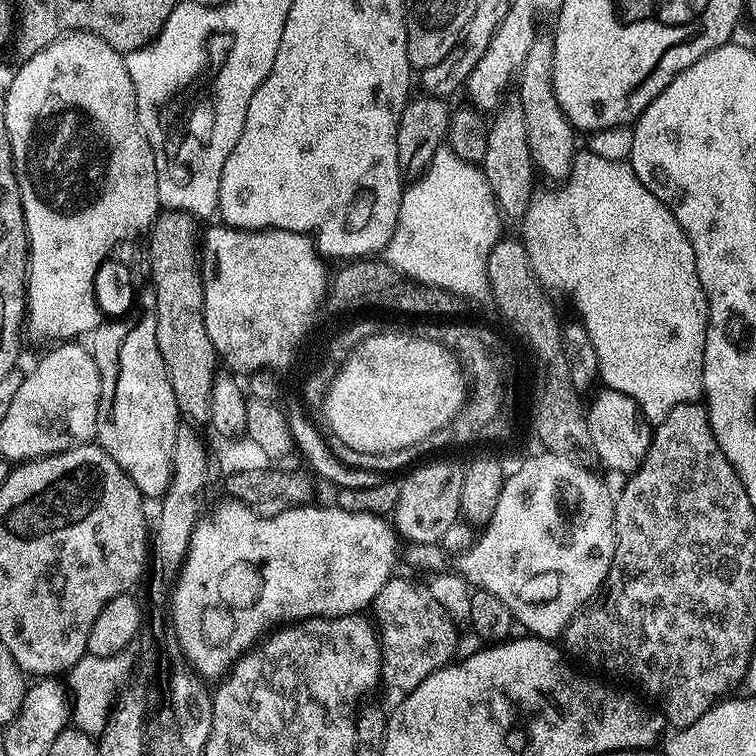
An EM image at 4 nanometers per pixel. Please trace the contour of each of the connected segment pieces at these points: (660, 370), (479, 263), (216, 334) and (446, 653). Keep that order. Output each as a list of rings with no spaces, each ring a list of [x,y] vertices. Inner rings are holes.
[[[587,150],[577,151],[572,172],[569,173],[566,181],[557,188],[560,188],[557,192],[544,192],[541,196],[539,193],[528,205],[524,216],[524,222],[526,222],[524,244],[528,250],[528,256],[532,259],[532,268],[535,269],[536,277],[541,284],[549,289],[562,288],[572,294],[576,308],[581,314],[579,317],[593,340],[594,350],[597,351],[600,363],[599,379],[607,387],[634,398],[640,407],[641,416],[649,422],[664,420],[668,411],[674,406],[699,401],[704,391],[704,351],[706,350],[706,336],[708,334],[708,299],[702,288],[702,282],[698,278],[694,246],[687,234],[684,233],[679,221],[659,198],[650,194],[650,190],[646,190],[646,186],[642,186],[638,174],[634,174],[631,163],[611,160],[610,158],[598,158],[598,154]]]
[[[448,146],[440,147],[428,167],[405,187],[396,230],[386,249],[386,259],[401,277],[418,284],[445,288],[461,298],[480,296],[483,292],[485,295],[489,291],[488,255],[502,236],[500,220],[502,213],[483,171],[477,165],[463,161]]]
[[[223,222],[217,225],[205,236],[203,233],[198,248],[206,334],[210,334],[210,342],[214,342],[217,357],[223,363],[225,360],[233,368],[229,368],[233,373],[251,374],[259,368],[280,370],[283,364],[291,362],[292,351],[303,342],[316,316],[316,307],[325,301],[330,272],[324,269],[325,261],[316,251],[311,235],[281,228],[253,230],[229,228]]]
[[[390,579],[372,601],[370,608],[371,611],[376,611],[374,620],[380,634],[380,653],[384,655],[384,665],[380,675],[385,685],[388,683],[390,687],[397,688],[400,694],[407,694],[415,690],[422,682],[426,682],[430,674],[434,674],[445,664],[453,663],[457,655],[455,652],[458,624],[450,614],[446,614],[446,610],[442,610],[438,598],[430,594],[427,583],[415,584],[412,580]]]

